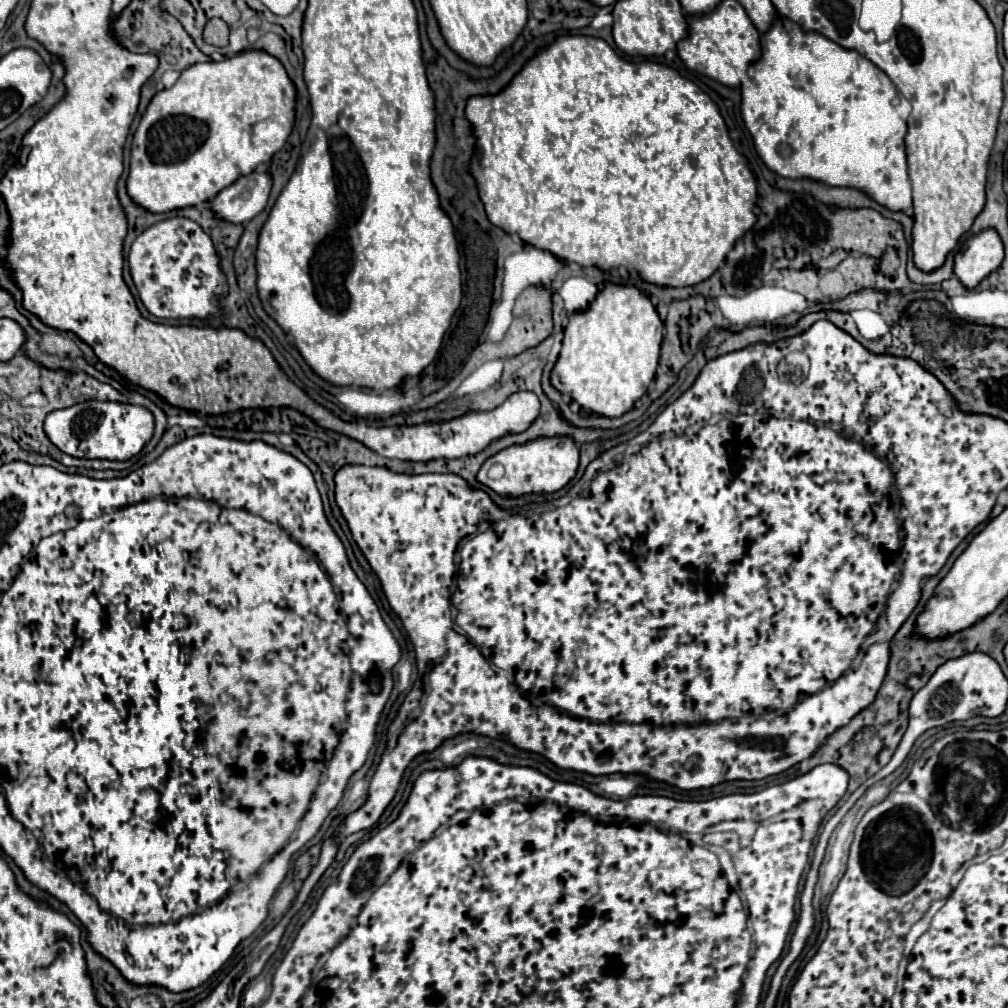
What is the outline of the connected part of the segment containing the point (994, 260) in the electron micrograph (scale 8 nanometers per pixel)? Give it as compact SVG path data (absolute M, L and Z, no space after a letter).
M993 228L971 236L955 254L955 276L965 288L975 288L1003 260L1003 244Z

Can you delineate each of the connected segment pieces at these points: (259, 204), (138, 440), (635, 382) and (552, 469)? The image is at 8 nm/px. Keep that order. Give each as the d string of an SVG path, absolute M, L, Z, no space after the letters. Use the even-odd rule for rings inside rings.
M251 172L221 190L213 198L211 208L223 220L245 224L265 208L271 186L273 176L269 172Z
M87 400L69 408L53 410L45 418L45 432L49 440L65 454L77 458L107 458L127 460L141 452L153 436L153 414L145 406L123 402Z
M605 282L587 310L571 314L551 384L563 394L569 392L587 412L621 416L647 392L657 370L661 342L663 322L649 296L637 286Z
M549 436L549 438L535 438L525 444L513 444L493 454L481 466L477 480L493 488L495 492L509 494L509 496L521 496L521 494L531 494L531 492L549 494L549 492L561 490L575 476L577 466L579 466L579 444L571 436ZM495 462L503 464L505 468L505 474L499 480L491 480L487 474Z

